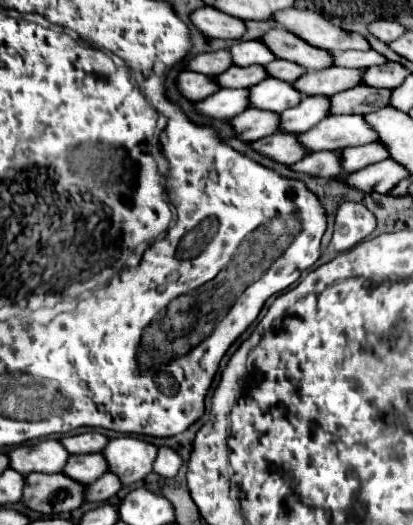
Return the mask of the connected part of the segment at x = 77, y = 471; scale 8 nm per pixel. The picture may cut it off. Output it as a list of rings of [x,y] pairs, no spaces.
[[[73,454],[69,456],[69,464],[63,468],[67,476],[73,476],[75,480],[81,480],[81,484],[91,484],[99,476],[103,476],[109,470],[105,464],[105,456],[99,454]]]

